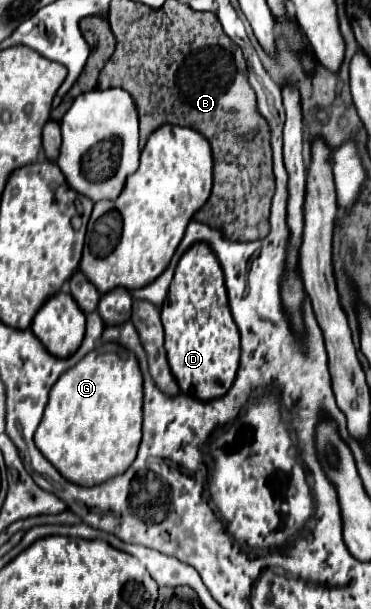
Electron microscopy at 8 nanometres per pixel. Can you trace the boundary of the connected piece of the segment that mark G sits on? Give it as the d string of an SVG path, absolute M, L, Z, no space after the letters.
M102 343L80 359L50 389L34 441L40 453L72 483L100 485L124 473L142 437L142 373L136 355L118 343Z

